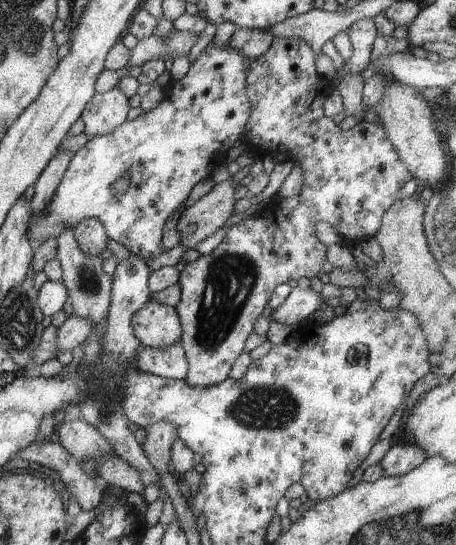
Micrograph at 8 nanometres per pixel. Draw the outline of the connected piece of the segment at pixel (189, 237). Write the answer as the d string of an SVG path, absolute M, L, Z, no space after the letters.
M233 179L215 184L209 193L181 211L176 227L185 249L195 249L197 243L225 225L234 212L235 189Z

